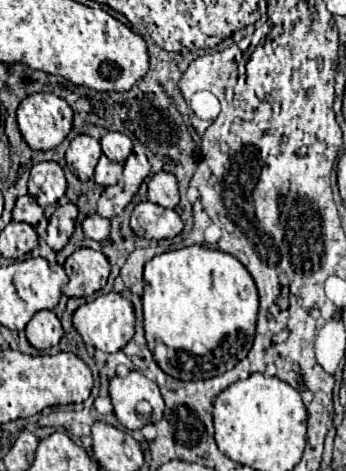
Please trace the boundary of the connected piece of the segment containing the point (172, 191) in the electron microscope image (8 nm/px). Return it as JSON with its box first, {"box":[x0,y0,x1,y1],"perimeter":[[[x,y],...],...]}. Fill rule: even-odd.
{"box":[147,171,179,209],"perimeter":[[[161,171],[153,175],[147,187],[149,187],[147,197],[151,203],[157,203],[169,209],[173,209],[179,203],[179,189],[177,189],[177,179],[173,177],[173,173]]]}

